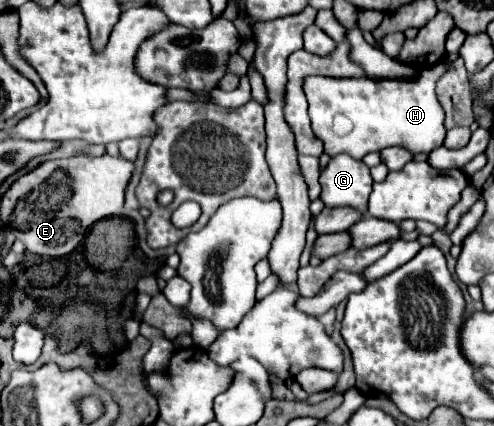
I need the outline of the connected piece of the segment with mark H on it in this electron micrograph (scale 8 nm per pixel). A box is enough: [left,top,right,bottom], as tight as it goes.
[304,64,448,160]

